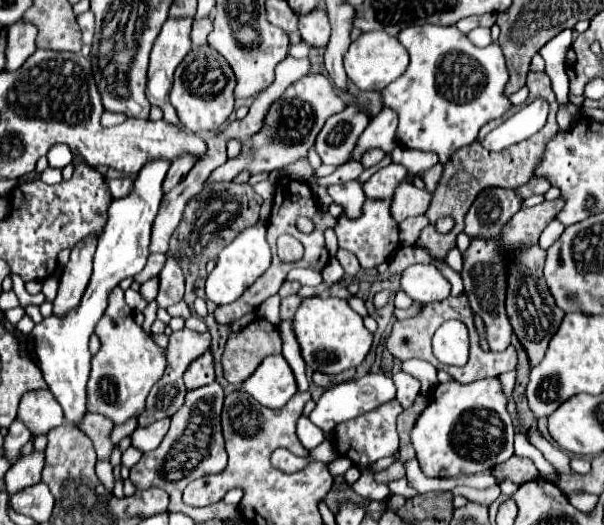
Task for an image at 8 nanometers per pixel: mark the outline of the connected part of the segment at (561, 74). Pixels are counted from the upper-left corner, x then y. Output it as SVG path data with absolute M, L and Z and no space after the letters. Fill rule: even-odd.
M567 29L567 31L561 31L557 37L553 37L539 53L543 55L547 67L545 67L545 73L551 77L551 83L553 83L553 91L557 95L557 101L561 105L569 103L569 79L567 79L567 73L565 73L565 55L571 47L571 35L573 31Z

